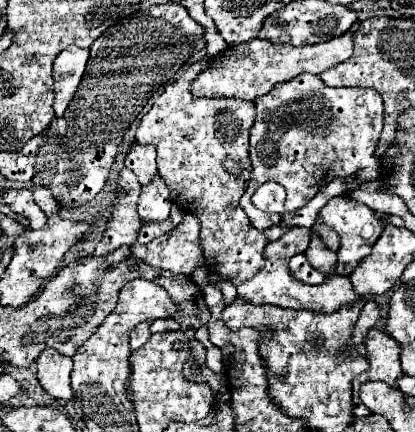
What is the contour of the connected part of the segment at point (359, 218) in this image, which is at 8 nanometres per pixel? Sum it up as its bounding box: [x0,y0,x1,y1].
[320,197,384,277]

